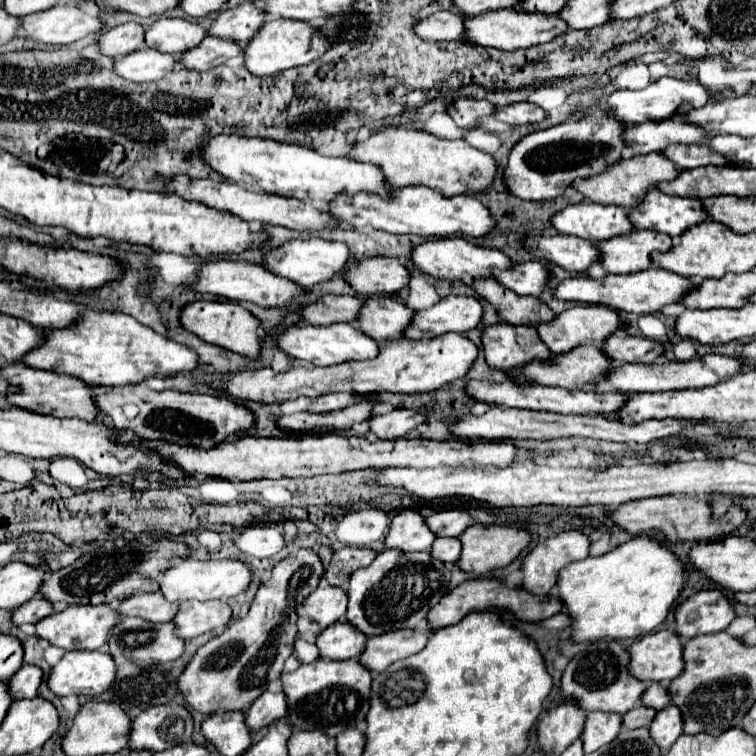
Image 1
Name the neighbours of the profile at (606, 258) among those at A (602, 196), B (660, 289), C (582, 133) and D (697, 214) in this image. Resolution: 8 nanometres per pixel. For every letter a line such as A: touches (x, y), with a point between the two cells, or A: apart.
A: apart
B: touches (630, 272)
C: apart
D: touches (655, 230)

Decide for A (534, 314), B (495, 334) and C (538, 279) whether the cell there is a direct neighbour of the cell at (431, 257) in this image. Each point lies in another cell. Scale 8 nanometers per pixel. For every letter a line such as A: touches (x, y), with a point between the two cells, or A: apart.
A: touches (482, 276)
B: apart
C: touches (500, 268)

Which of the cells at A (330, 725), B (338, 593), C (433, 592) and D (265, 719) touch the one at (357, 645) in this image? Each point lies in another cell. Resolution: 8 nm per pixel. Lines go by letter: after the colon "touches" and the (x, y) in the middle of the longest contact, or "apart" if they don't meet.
A: touches (338, 660)
B: touches (334, 622)
C: touches (356, 628)
D: apart

